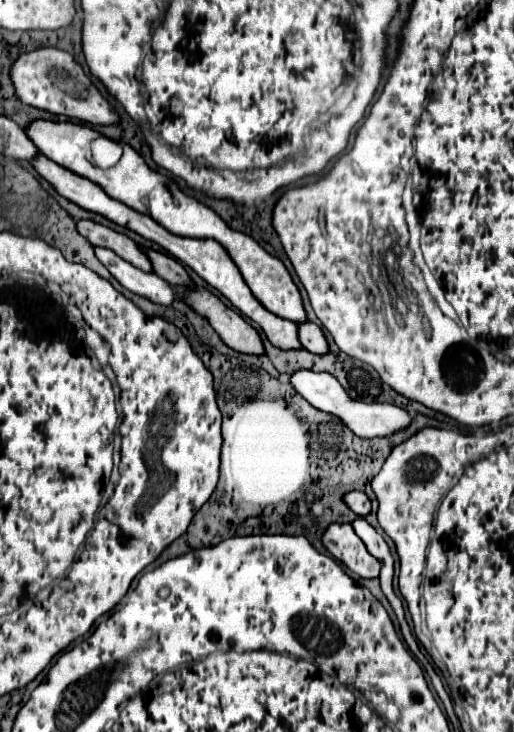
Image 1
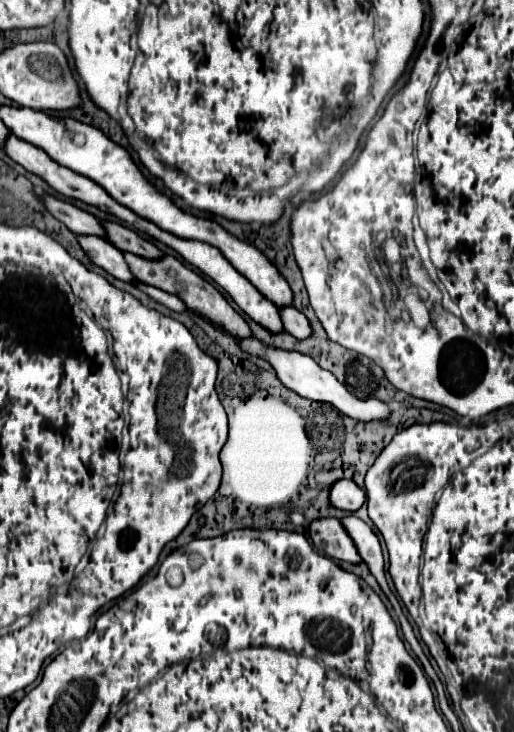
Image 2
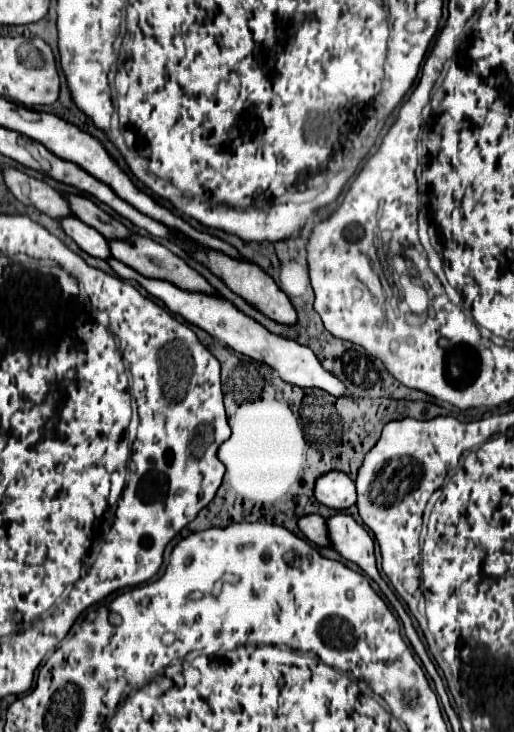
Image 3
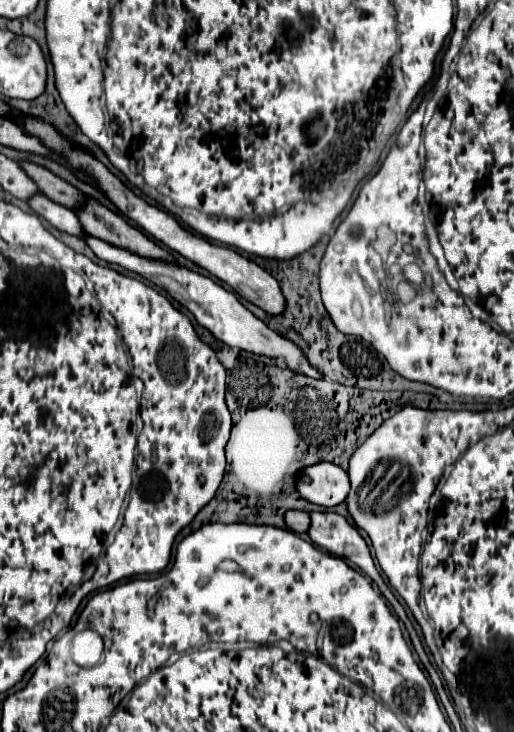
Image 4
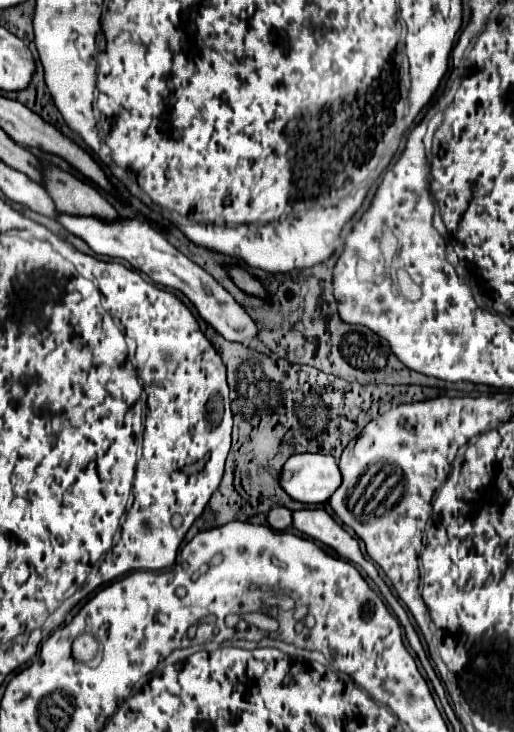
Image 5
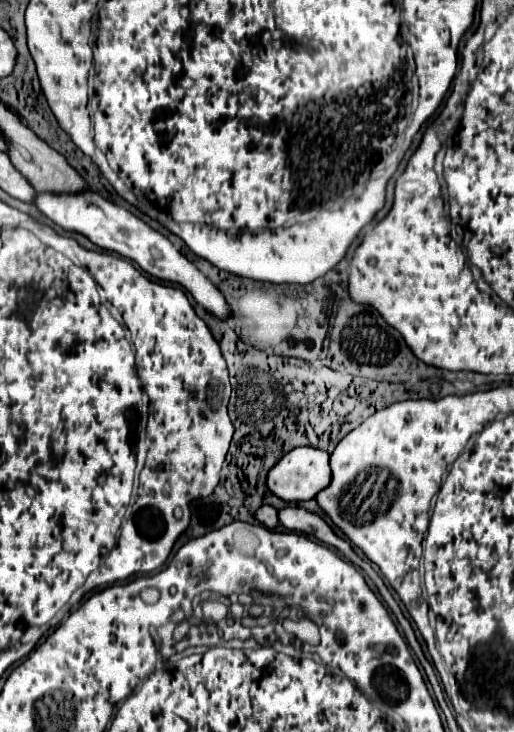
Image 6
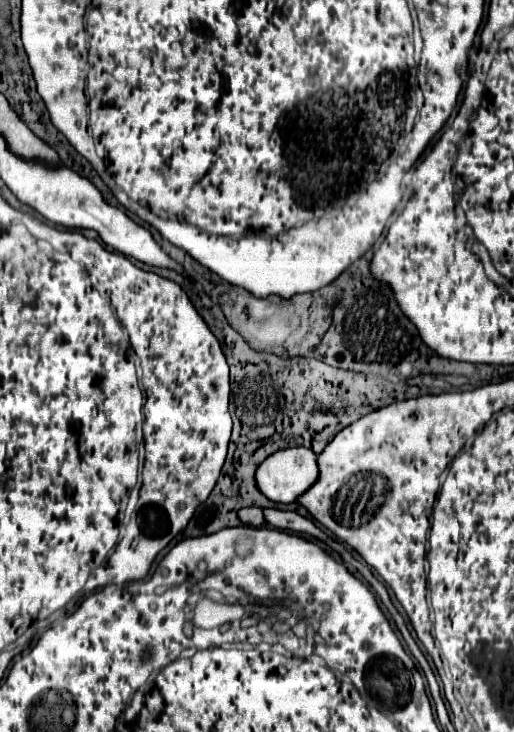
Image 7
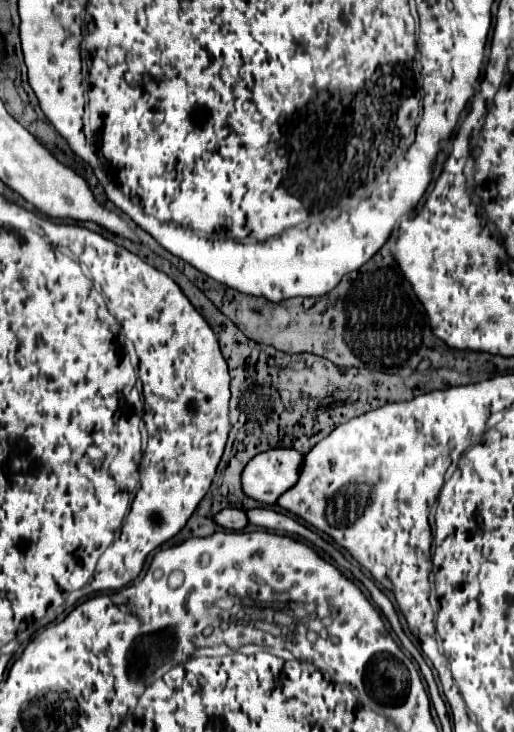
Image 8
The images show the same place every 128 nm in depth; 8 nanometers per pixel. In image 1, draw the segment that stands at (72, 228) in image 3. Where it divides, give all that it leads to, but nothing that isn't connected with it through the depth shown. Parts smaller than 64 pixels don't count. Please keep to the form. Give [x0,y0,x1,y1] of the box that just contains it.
[94,246,174,306]

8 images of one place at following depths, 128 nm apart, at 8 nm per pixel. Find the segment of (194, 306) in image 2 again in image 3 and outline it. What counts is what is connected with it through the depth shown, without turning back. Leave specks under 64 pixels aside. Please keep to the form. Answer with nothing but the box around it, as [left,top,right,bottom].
[108,234,216,294]

